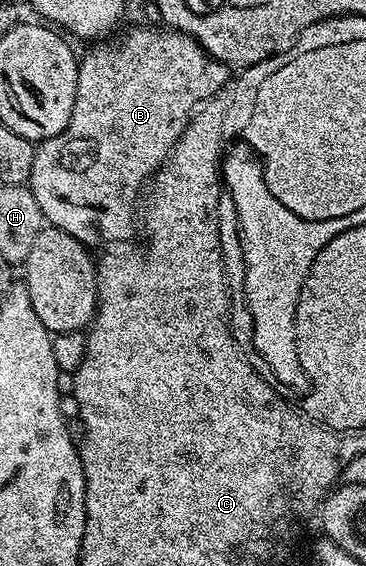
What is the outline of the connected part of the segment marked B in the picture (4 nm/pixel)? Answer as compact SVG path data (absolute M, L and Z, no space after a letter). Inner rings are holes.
M157 27L158 29L130 29L127 33L119 32L117 35L111 36L109 39L99 40L97 43L91 44L94 45L90 50L87 51L86 54L81 54L79 63L78 63L78 78L76 79L76 103L72 103L72 115L68 119L68 127L64 127L64 131L62 133L58 133L54 137L48 138L46 141L41 142L35 148L34 158L32 159L32 175L30 176L28 186L32 191L32 195L36 197L37 203L40 205L40 211L43 213L45 220L49 222L51 226L55 229L62 229L68 235L72 235L74 238L80 242L81 245L87 247L95 247L94 245L106 245L102 247L110 247L113 241L126 241L130 236L134 233L134 221L130 216L133 215L134 209L130 204L133 203L134 200L138 197L138 192L142 189L142 184L149 182L151 178L153 178L154 174L158 172L159 169L162 168L162 165L165 164L167 158L171 153L174 152L175 147L178 145L178 141L182 138L182 133L186 129L186 125L190 122L191 117L194 116L197 108L202 102L206 101L209 97L214 97L217 95L220 90L224 87L226 83L230 81L232 78L232 70L230 66L226 65L223 61L218 61L215 57L206 56L206 52L199 47L198 42L194 40L193 37L188 33L180 33L177 29L172 29L169 27Z

